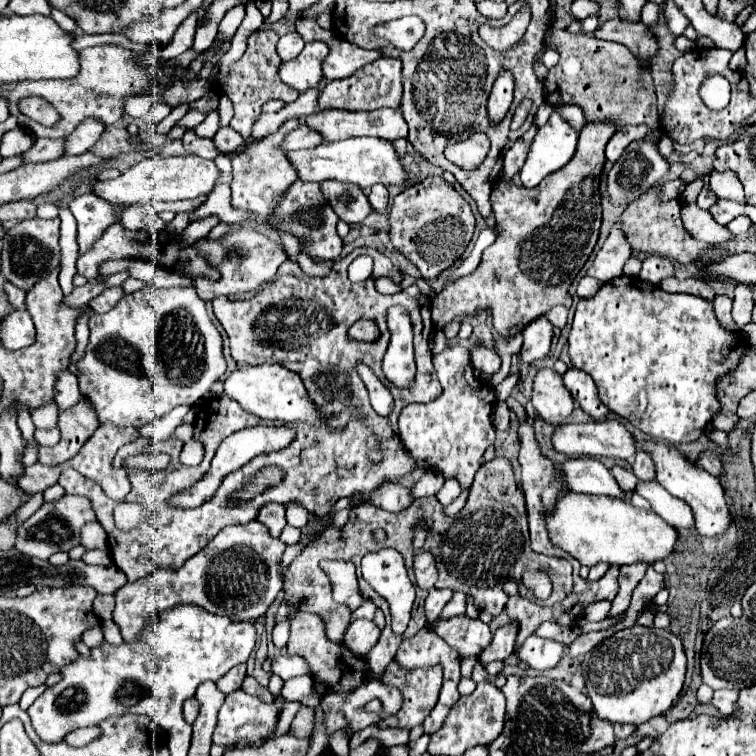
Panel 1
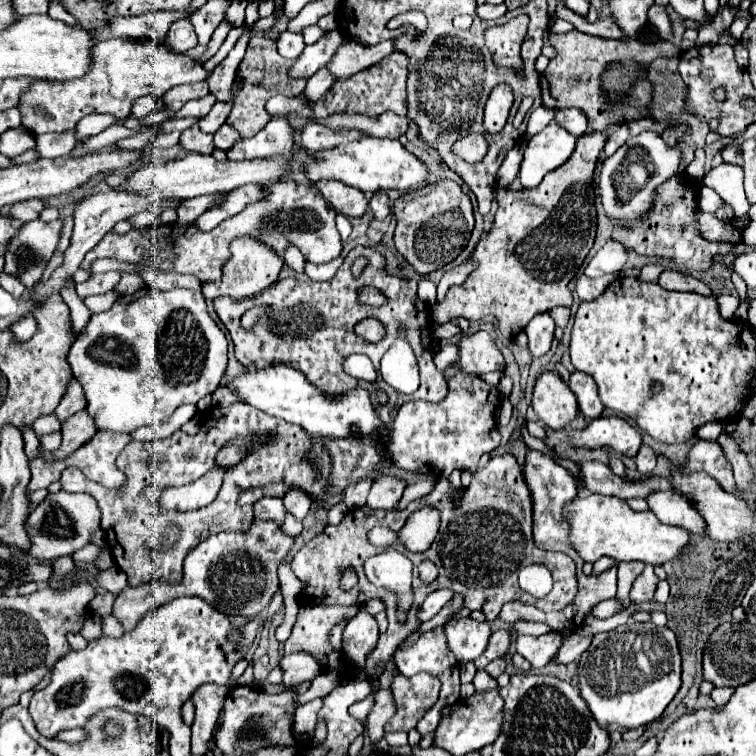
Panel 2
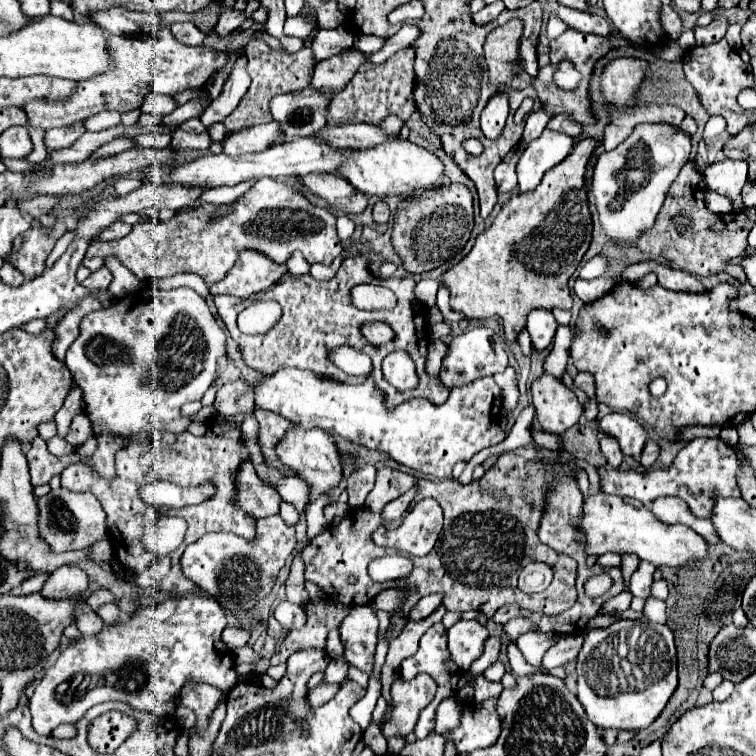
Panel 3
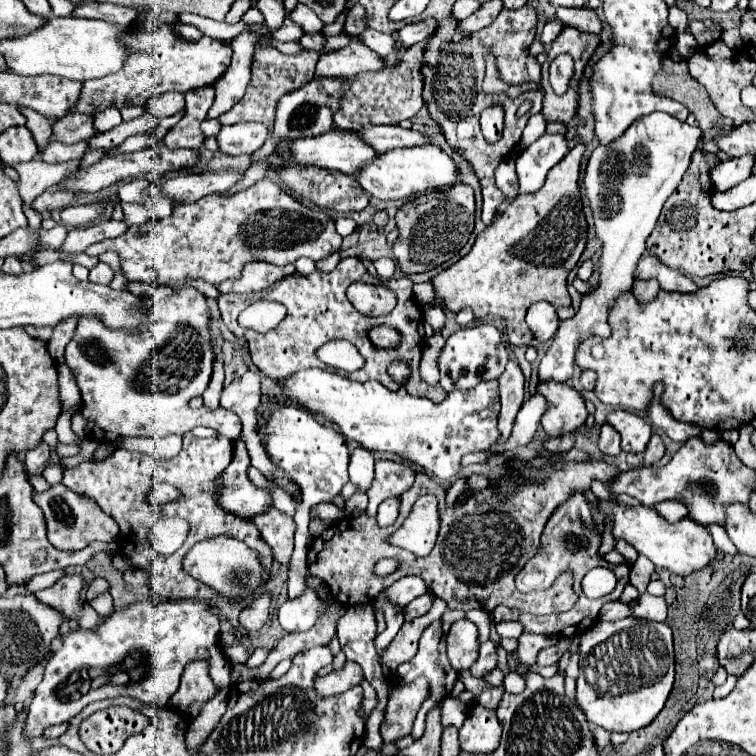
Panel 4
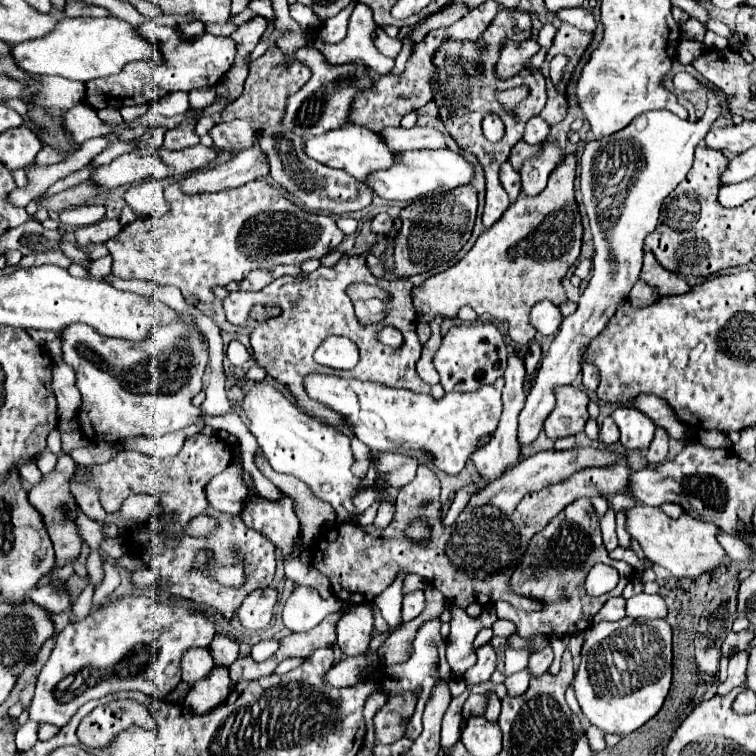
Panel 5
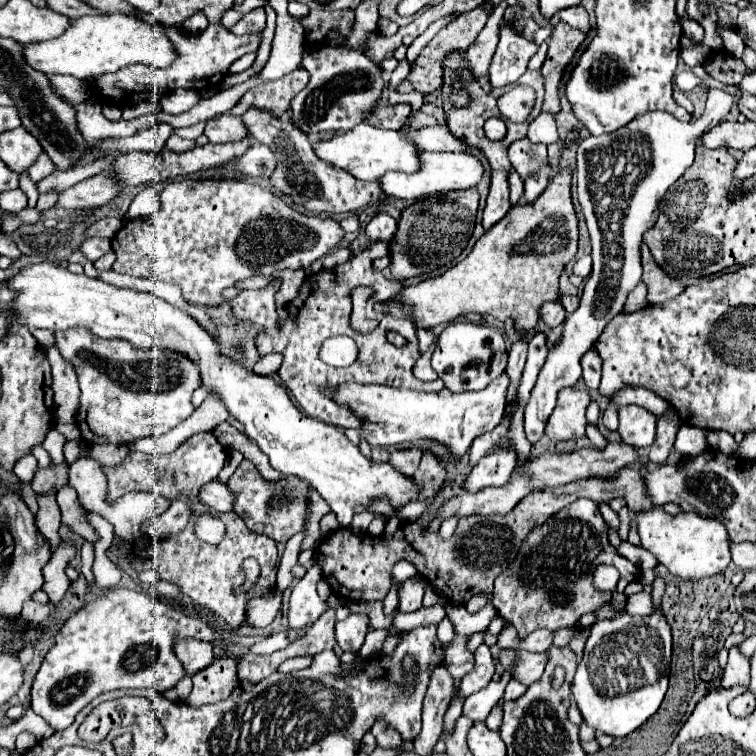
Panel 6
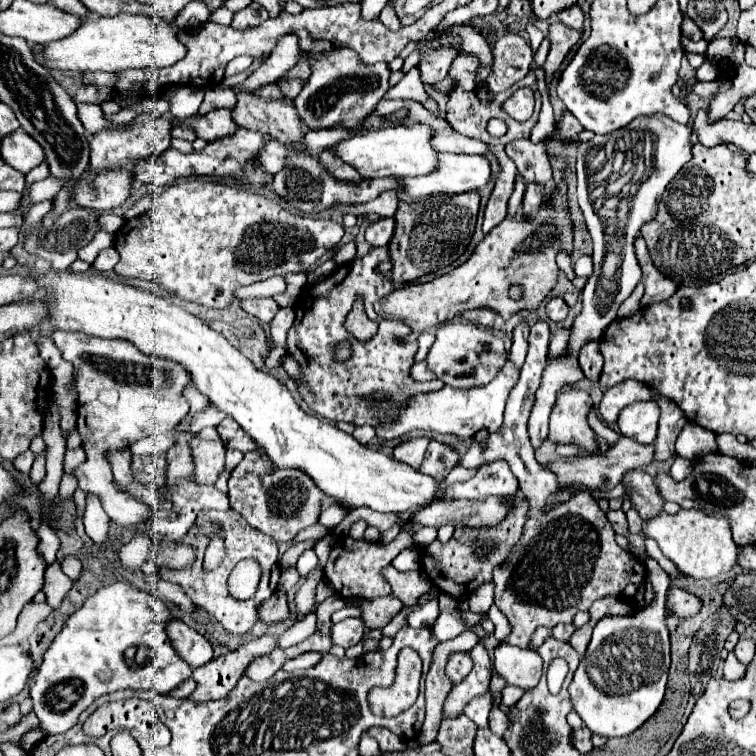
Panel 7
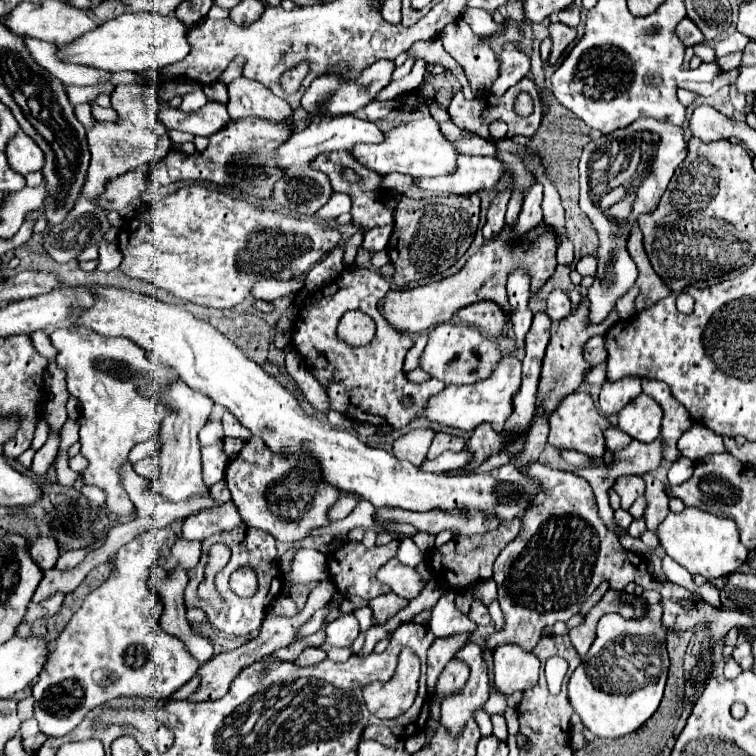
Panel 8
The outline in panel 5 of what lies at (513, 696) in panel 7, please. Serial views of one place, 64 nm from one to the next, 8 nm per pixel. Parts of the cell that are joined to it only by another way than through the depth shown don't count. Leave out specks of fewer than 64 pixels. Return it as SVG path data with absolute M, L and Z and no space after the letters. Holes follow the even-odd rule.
M524 669L518 674L512 674L506 678L506 690L508 690L508 696L518 696L522 694L526 688L528 688L528 682L530 682L530 676L528 676L528 670Z

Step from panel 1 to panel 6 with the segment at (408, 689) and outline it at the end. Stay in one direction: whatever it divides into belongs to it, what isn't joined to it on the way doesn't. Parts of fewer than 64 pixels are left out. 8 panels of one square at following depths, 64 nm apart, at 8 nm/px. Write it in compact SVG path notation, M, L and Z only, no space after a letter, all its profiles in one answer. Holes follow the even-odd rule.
M380 722L380 724L374 724L370 732L374 734L374 738L376 738L376 742L378 742L378 746L380 746L380 748L398 750L398 748L402 746L402 738L400 738L400 734L398 734L396 730L388 728L384 722Z

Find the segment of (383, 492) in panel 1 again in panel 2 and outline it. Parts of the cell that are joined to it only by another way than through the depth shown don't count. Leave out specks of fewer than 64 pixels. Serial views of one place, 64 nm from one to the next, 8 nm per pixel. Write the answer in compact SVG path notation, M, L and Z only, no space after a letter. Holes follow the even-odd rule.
M378 474L368 494L368 506L374 510L378 508L392 510L402 498L404 488L406 488L406 482L402 478L392 476L392 474Z

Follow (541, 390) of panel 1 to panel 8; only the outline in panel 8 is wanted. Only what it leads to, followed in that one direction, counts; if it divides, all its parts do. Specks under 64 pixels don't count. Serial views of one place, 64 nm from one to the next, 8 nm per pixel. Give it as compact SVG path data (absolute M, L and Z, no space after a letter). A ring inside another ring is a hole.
M574 392L574 394L566 396L564 402L560 402L560 406L556 408L556 412L552 412L548 422L550 422L548 442L556 450L576 450L576 452L588 454L592 458L602 458L604 456L604 452L606 452L606 438L604 438L602 432L606 428L610 428L610 420L596 410L590 394Z

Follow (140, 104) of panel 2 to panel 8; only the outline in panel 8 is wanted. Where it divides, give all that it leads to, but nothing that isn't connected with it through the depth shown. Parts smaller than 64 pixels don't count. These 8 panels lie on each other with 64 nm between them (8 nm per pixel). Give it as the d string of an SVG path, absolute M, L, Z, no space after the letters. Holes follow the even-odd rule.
M202 90L190 92L190 94L184 96L180 110L198 110L198 108L202 108L206 102L208 102L208 98L206 98L206 94L204 94Z

